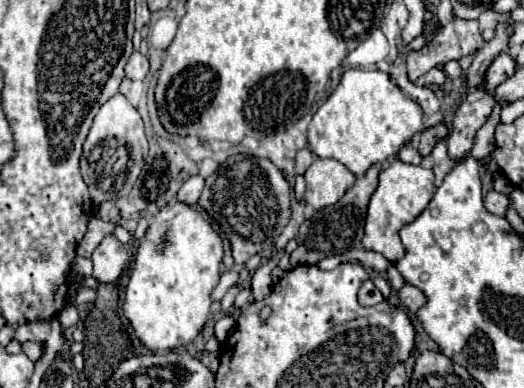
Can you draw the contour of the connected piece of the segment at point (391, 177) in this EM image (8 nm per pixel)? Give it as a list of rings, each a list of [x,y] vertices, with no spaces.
[[[394,160],[386,170],[380,172],[380,184],[370,198],[362,246],[366,250],[380,252],[388,262],[396,264],[400,258],[404,258],[404,246],[398,236],[400,228],[404,224],[410,224],[412,220],[416,220],[416,216],[420,216],[420,212],[432,200],[434,192],[436,192],[436,186],[434,186],[434,172],[432,170]]]

